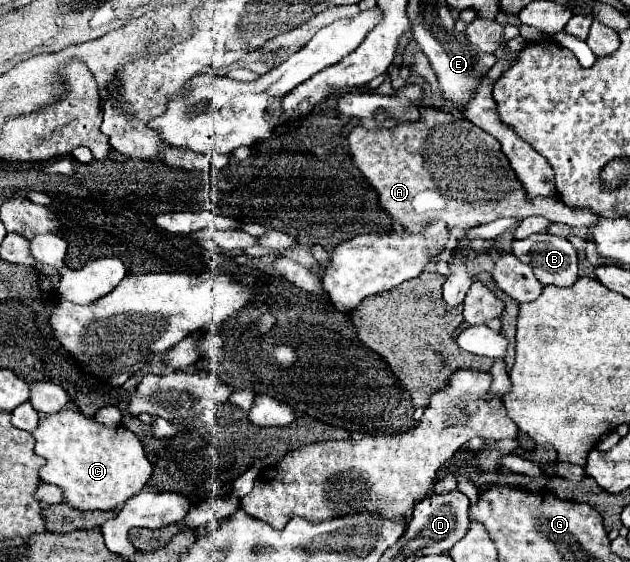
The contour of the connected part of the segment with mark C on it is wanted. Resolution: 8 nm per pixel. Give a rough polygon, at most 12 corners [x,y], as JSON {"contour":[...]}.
{"contour":[[62,409],[32,431],[40,479],[114,511],[152,475],[138,437]]}

